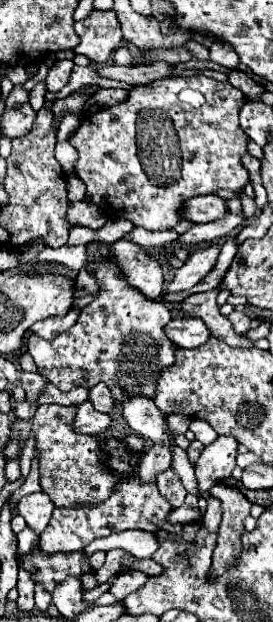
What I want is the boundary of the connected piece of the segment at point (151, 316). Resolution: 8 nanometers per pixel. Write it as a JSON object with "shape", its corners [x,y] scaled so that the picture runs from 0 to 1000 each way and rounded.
{"shape":[[[359,389],[359,405],[374,408],[366,421],[344,418],[344,412],[322,405],[322,395],[330,392],[242,392],[205,402],[154,399],[110,421],[220,421],[271,437],[315,431],[344,447],[359,447],[359,457],[381,457],[381,473],[352,476],[322,492],[293,495],[293,508],[264,531],[242,531],[198,547],[154,547],[117,537],[103,543],[103,566],[117,569],[139,598],[161,601],[227,630],[256,630],[271,621],[337,624],[359,614],[381,614],[410,627],[410,643],[425,653],[447,650],[469,637],[535,633],[542,640],[564,640],[571,611],[608,588],[637,585],[652,563],[652,556],[630,553],[601,537],[601,524],[630,511],[623,498],[593,486],[542,482],[527,473],[513,473],[513,466],[469,460],[440,428],[403,412],[403,392]]]}

